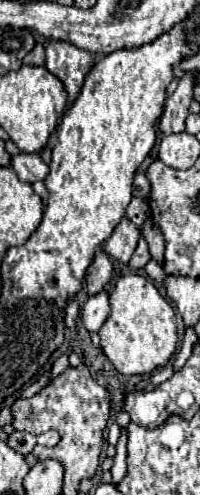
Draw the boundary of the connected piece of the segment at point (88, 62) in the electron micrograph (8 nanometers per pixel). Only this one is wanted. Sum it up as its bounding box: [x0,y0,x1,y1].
[45,41,95,105]

